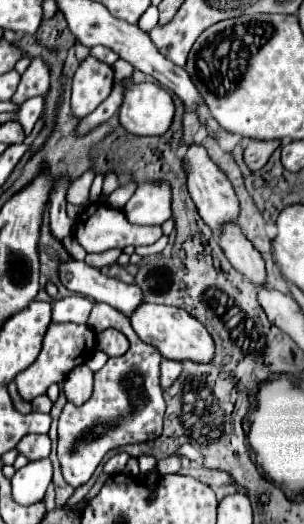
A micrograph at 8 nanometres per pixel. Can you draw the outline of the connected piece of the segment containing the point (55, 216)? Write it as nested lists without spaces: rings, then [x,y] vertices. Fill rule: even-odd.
[[[60,179],[58,187],[52,191],[50,197],[50,233],[54,239],[62,241],[66,235],[72,233],[72,219],[66,215],[66,189],[68,181]]]

